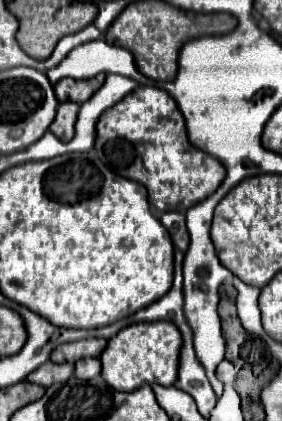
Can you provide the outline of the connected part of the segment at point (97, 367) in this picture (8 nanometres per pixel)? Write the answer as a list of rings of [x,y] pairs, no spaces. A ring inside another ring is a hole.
[[[83,358],[75,362],[75,376],[81,380],[91,380],[101,374],[101,360],[99,358]]]

